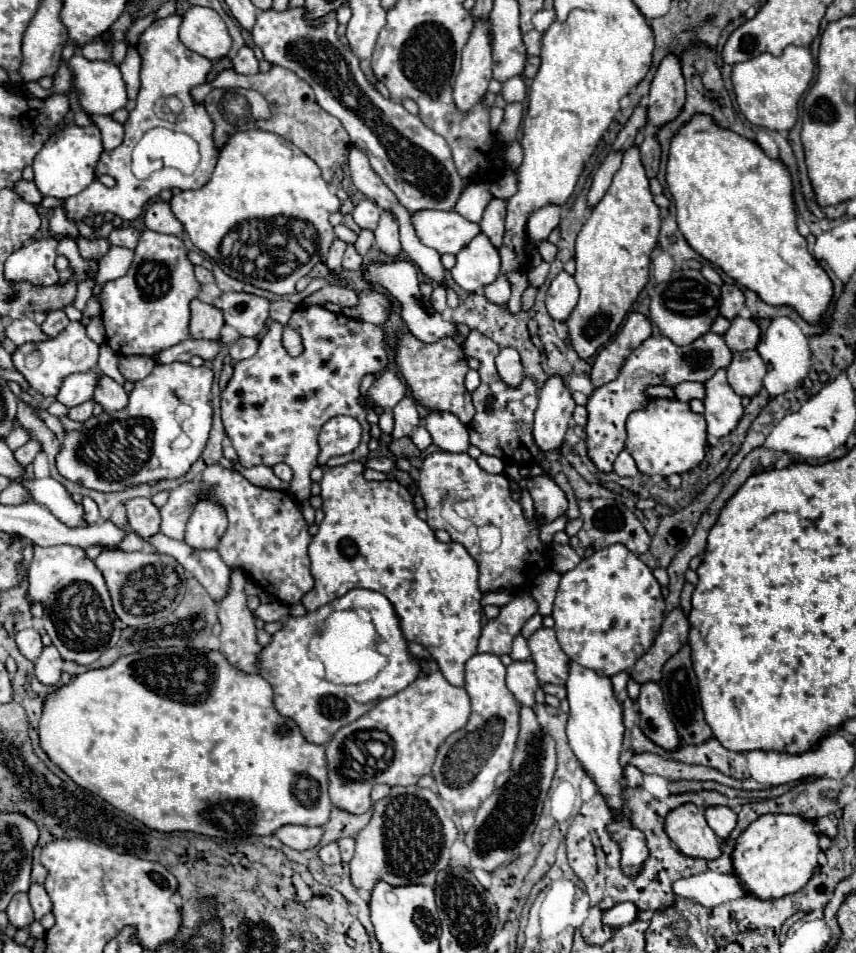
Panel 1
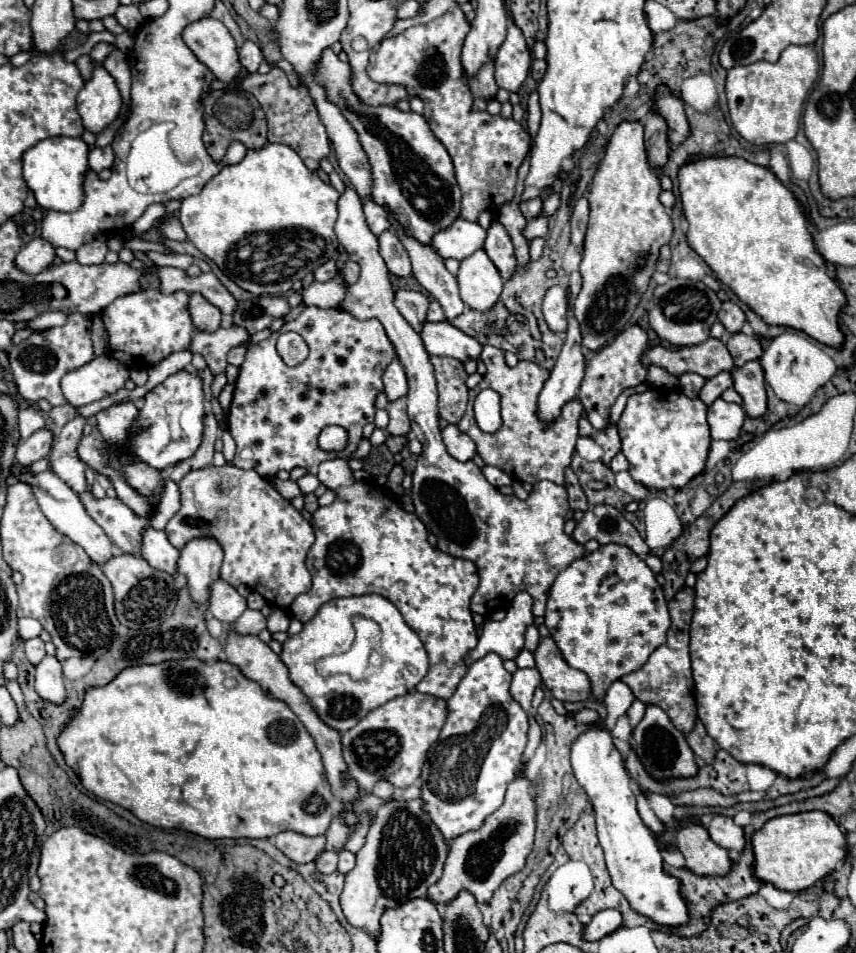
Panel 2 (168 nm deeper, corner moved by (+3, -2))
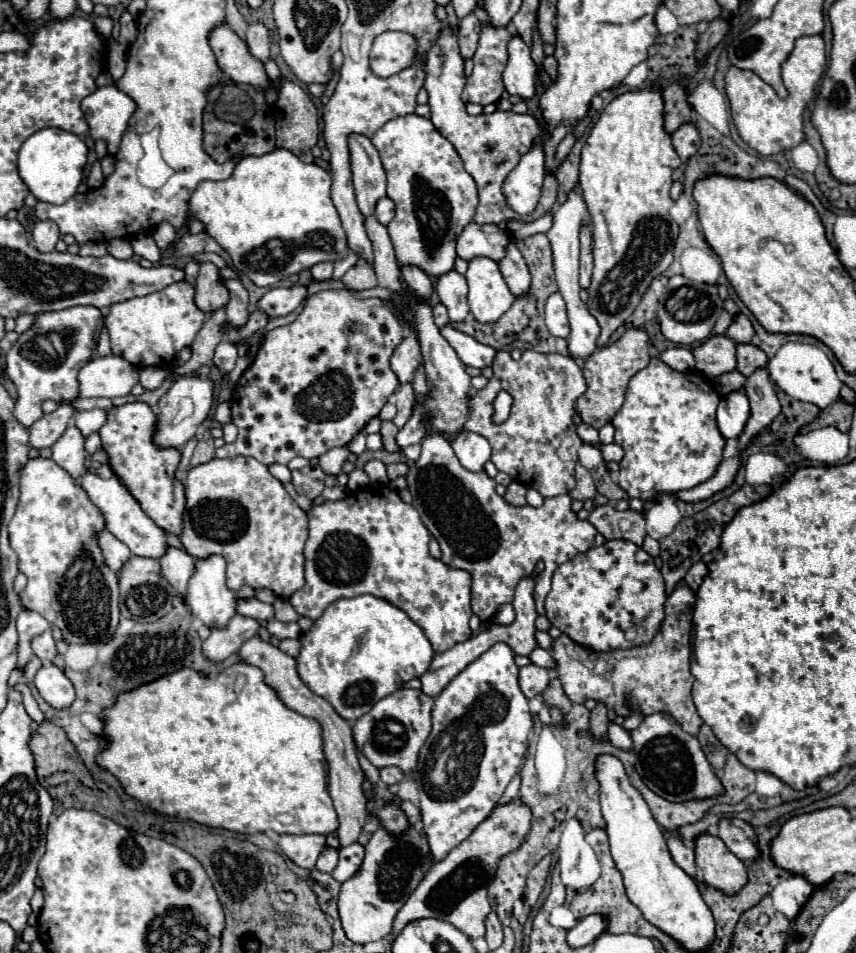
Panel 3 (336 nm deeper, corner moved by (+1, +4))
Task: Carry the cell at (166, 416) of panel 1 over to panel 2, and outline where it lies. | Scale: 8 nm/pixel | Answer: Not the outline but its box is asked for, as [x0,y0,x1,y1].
[103,370,203,470]

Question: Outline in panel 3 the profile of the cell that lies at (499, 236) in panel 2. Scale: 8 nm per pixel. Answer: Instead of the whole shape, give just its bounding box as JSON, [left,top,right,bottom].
[499,242,531,298]

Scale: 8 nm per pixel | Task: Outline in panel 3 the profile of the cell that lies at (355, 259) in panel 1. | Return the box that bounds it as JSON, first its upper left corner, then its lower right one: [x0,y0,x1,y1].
[341,258,377,290]

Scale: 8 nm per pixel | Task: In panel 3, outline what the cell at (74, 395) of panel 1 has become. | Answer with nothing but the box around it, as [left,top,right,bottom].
[79,354,139,398]

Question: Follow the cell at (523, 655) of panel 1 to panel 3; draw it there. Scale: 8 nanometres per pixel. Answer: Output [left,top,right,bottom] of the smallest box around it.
[529,648,557,668]

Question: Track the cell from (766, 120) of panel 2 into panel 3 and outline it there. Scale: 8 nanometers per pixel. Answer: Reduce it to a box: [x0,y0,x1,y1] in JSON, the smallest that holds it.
[725,34,825,156]

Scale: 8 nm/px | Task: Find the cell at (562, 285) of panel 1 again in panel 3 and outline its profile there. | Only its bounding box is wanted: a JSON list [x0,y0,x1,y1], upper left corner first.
[545,292,571,338]

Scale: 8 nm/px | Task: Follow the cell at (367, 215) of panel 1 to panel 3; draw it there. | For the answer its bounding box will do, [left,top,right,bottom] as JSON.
[375,196,395,224]

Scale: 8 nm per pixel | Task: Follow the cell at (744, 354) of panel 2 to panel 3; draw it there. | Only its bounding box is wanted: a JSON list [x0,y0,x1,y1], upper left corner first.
[737,344,769,376]

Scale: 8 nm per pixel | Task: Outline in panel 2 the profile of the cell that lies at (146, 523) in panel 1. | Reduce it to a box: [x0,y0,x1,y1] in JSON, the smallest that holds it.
[139,526,179,574]

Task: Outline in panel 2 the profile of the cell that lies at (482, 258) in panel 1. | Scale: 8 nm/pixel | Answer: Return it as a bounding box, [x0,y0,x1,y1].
[457,250,503,312]

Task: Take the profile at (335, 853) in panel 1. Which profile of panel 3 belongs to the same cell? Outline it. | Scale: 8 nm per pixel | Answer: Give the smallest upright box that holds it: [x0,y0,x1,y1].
[317,848,337,872]

